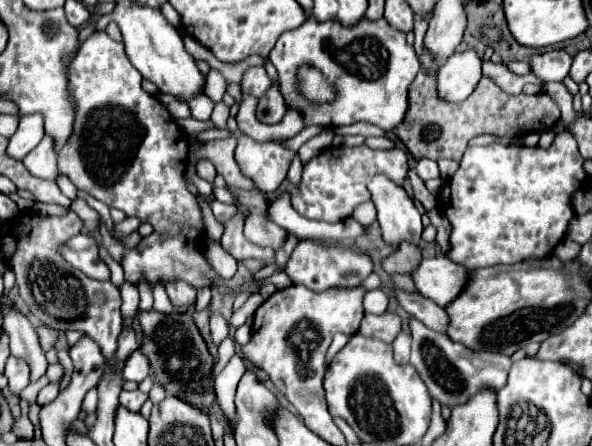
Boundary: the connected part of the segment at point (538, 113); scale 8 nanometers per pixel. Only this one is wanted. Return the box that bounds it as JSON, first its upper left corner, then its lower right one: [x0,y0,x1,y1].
[393,69,559,161]

